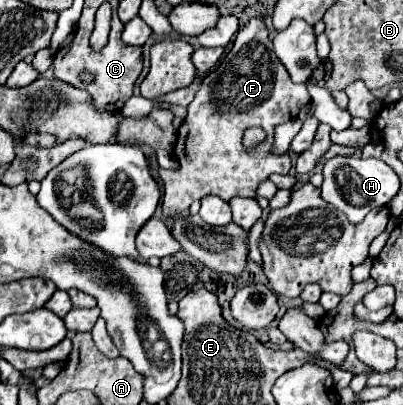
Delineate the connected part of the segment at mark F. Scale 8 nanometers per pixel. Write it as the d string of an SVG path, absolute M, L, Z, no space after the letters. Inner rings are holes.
M252 19L248 25L244 25L238 31L232 49L226 53L226 57L220 61L220 65L202 79L194 101L188 105L188 115L186 115L182 127L178 129L178 139L174 145L174 157L180 163L180 167L178 169L158 169L160 183L162 183L162 215L174 219L174 217L186 213L195 200L206 195L218 195L224 201L230 201L230 197L236 197L236 195L256 197L258 185L262 181L266 181L272 173L286 175L292 167L290 159L286 155L284 157L270 155L274 127L298 117L300 109L310 103L308 87L318 85L324 79L324 73L326 73L326 67L324 67L324 63L320 63L312 71L312 75L306 83L296 85L288 77L288 71L284 69L284 65L274 55L272 41L268 37L268 29L266 29L264 21ZM228 101L234 101L234 107L228 107ZM248 127L260 127L266 131L266 139L252 149L246 149L242 145L242 137Z

